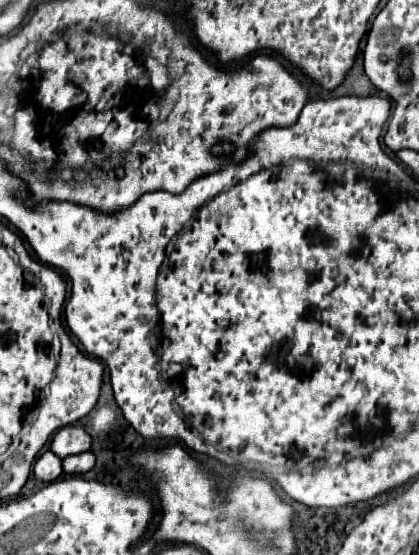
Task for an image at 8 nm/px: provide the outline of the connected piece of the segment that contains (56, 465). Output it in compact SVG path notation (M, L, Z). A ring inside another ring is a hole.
M52 451L40 455L40 459L34 463L34 477L38 481L50 483L56 481L60 475L62 475L62 461Z

